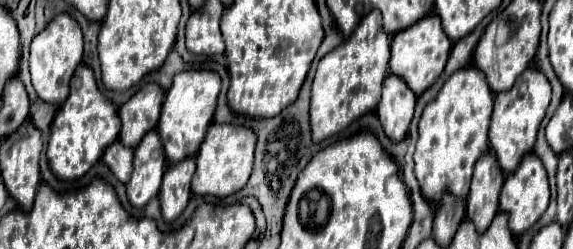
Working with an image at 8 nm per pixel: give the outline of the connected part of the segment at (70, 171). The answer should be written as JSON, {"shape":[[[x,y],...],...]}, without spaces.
{"shape":[[[78,65],[70,81],[70,95],[58,109],[50,131],[46,157],[50,161],[52,173],[64,181],[82,177],[100,159],[100,153],[104,153],[104,145],[110,145],[118,139],[118,133],[120,119],[116,105],[100,93],[92,69],[88,65]]]}

